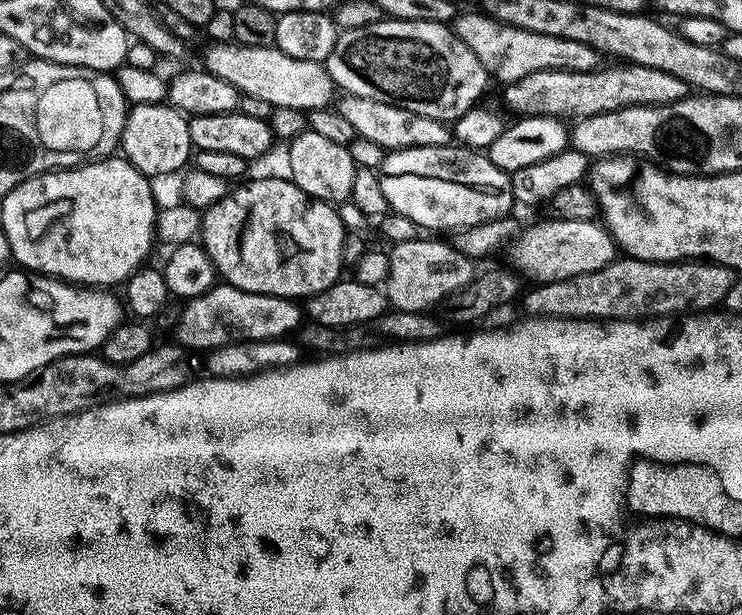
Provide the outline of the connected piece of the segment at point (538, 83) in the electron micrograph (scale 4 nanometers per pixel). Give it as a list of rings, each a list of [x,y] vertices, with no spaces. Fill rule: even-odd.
[[[616,62],[613,68],[598,66],[589,72],[575,72],[574,70],[538,70],[534,74],[526,74],[526,78],[515,80],[507,85],[504,100],[508,103],[507,111],[516,112],[521,116],[558,116],[561,118],[579,118],[593,116],[594,114],[606,114],[619,108],[630,106],[662,106],[667,108],[669,104],[678,102],[689,95],[689,84],[682,78],[674,78],[674,74],[666,74],[666,70],[654,70],[651,66],[638,66],[629,62]]]

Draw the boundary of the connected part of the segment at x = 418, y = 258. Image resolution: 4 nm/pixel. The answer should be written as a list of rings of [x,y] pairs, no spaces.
[[[417,238],[412,241],[404,241],[401,244],[393,243],[388,257],[390,258],[390,274],[386,278],[383,290],[388,298],[388,303],[397,312],[428,312],[432,307],[443,305],[447,296],[452,296],[458,290],[462,290],[470,281],[478,275],[477,265],[466,254],[459,252],[447,239],[432,238],[436,240],[424,240]]]

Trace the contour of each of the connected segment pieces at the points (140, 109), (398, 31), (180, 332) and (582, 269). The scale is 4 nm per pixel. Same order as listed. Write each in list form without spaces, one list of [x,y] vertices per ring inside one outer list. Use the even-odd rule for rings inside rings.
[[[167,102],[133,104],[128,109],[119,151],[122,153],[123,159],[129,160],[143,176],[151,177],[181,171],[185,167],[183,164],[187,160],[189,163],[194,156],[188,122],[189,117]]]
[[[385,18],[374,22],[370,26],[362,26],[349,32],[341,31],[336,37],[334,50],[330,50],[326,67],[330,78],[336,83],[337,89],[341,93],[349,96],[361,96],[362,98],[374,98],[378,102],[390,102],[394,106],[414,110],[414,114],[426,114],[426,118],[434,118],[445,122],[454,122],[458,118],[462,118],[462,114],[466,114],[466,110],[477,107],[483,101],[480,99],[483,98],[484,91],[487,90],[488,83],[490,83],[489,74],[482,66],[482,62],[478,62],[478,58],[474,58],[474,50],[470,50],[470,46],[466,46],[466,42],[462,42],[462,38],[458,38],[455,31],[448,24],[439,24],[438,22],[414,22],[413,20]]]
[[[223,282],[206,290],[206,294],[187,301],[183,307],[184,313],[176,324],[174,340],[189,350],[211,350],[247,340],[278,340],[295,333],[302,324],[302,308],[297,301],[287,300],[284,296],[238,290],[233,284]]]
[[[551,219],[544,220],[541,224],[532,224],[529,228],[527,225],[506,249],[508,260],[512,263],[509,265],[525,281],[533,285],[558,282],[562,278],[574,278],[578,274],[602,270],[602,266],[617,259],[616,240],[603,223],[596,220]]]

